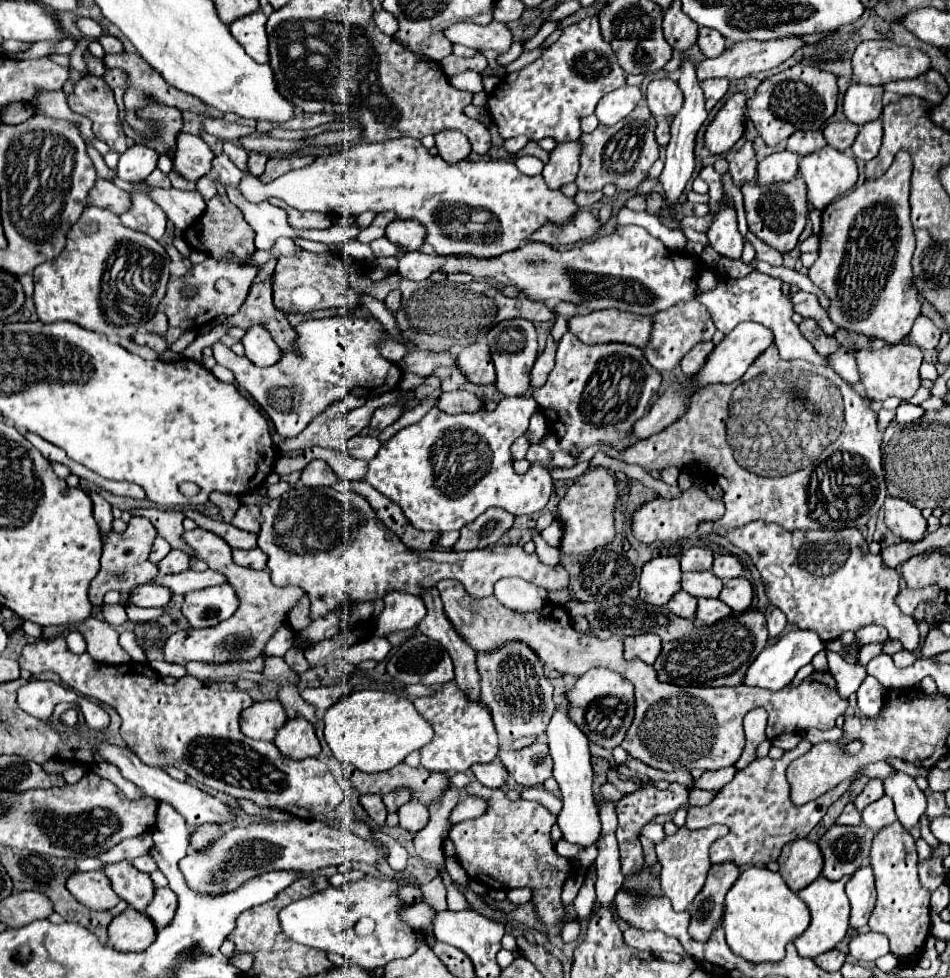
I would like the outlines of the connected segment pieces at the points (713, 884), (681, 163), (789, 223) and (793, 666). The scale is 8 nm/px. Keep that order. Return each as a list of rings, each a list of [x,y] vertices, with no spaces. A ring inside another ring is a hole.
[[[721,863],[713,865],[709,869],[705,887],[699,891],[695,901],[689,907],[691,923],[689,923],[689,935],[695,941],[707,941],[715,929],[721,927],[723,919],[723,901],[731,885],[737,881],[739,869],[733,863]]]
[[[683,63],[681,67],[681,79],[679,79],[679,87],[685,95],[685,103],[681,107],[681,111],[675,115],[673,123],[671,123],[671,141],[667,145],[667,161],[665,161],[665,169],[659,177],[663,189],[665,189],[665,197],[667,197],[667,205],[675,205],[673,207],[673,215],[679,219],[683,215],[704,216],[709,211],[708,204],[686,202],[679,203],[679,195],[683,193],[687,181],[693,175],[695,169],[695,159],[693,159],[693,147],[695,147],[695,133],[699,131],[699,127],[703,125],[703,121],[707,119],[707,109],[705,109],[705,97],[703,97],[703,89],[699,87],[699,81],[695,77],[695,65],[693,63]]]
[[[795,177],[789,183],[773,183],[773,185],[757,185],[745,183],[741,187],[745,197],[745,215],[749,231],[755,233],[763,243],[771,245],[779,253],[789,253],[803,233],[805,217],[807,217],[807,187],[801,177]]]
[[[793,629],[789,631],[787,635],[779,637],[773,645],[765,647],[759,657],[753,661],[753,665],[747,669],[747,675],[745,675],[745,683],[749,685],[755,685],[755,687],[765,687],[765,689],[783,689],[787,687],[795,673],[811,663],[811,659],[825,649],[825,643],[819,639],[819,635],[815,635],[815,631],[799,631],[799,629]]]

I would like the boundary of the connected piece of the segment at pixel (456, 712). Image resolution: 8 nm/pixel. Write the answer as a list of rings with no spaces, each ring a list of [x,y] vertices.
[[[455,681],[439,685],[433,695],[415,697],[417,711],[433,725],[435,737],[421,749],[421,765],[429,771],[459,773],[475,763],[489,763],[499,753],[499,737],[491,719],[491,711],[483,703],[469,701]]]

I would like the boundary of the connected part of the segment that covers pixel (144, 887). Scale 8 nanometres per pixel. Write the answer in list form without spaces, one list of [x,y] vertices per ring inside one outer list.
[[[129,861],[103,867],[105,875],[111,879],[115,893],[127,901],[133,909],[145,911],[155,895],[155,883],[147,873],[137,871]]]

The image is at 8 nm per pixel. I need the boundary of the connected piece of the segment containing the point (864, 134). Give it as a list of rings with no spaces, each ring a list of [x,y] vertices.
[[[881,119],[877,121],[869,121],[861,127],[851,151],[857,159],[863,159],[863,161],[869,161],[873,159],[877,153],[879,153],[879,147],[881,147],[881,137],[883,137],[883,123]]]

